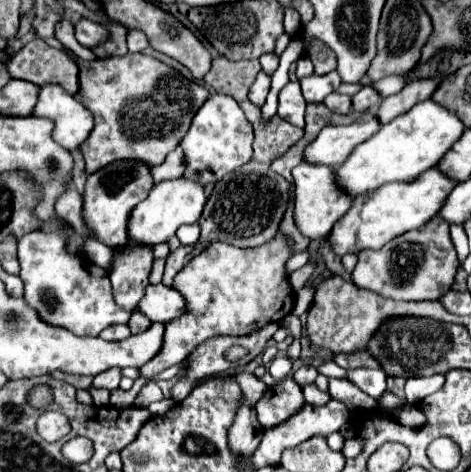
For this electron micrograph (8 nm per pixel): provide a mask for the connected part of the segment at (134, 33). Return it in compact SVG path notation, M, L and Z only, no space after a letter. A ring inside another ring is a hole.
M128 29L127 46L129 52L136 53L149 47L149 43L147 37L142 33L142 31L137 29Z

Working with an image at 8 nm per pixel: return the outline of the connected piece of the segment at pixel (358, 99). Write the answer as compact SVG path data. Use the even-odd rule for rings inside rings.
M362 87L354 97L352 97L352 105L354 105L354 111L366 111L374 105L380 103L380 95L374 87Z

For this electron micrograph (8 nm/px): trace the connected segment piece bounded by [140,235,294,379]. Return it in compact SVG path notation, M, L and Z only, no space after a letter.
M276 235L272 241L254 249L212 243L196 255L184 269L180 269L172 283L186 301L186 313L164 325L164 345L160 353L140 369L142 377L152 379L156 373L182 363L194 347L210 337L247 335L292 313L294 291L290 275L284 269L284 263L292 255L292 241L286 235Z

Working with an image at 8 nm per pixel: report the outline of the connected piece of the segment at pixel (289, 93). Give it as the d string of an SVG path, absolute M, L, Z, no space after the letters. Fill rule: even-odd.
M290 81L282 91L280 91L280 105L278 105L278 115L296 125L296 127L304 127L304 109L306 109L306 101L302 97L300 91L300 83L298 81Z

